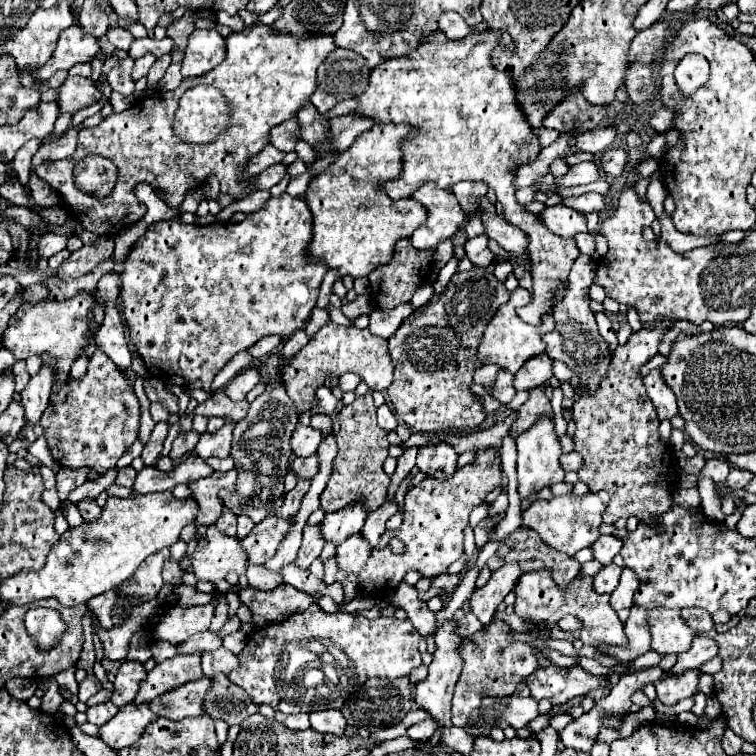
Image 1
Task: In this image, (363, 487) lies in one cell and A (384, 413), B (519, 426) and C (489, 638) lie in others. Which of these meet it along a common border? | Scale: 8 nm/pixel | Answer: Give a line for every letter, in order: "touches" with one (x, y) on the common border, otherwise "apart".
A: touches (377, 422)
B: apart
C: apart

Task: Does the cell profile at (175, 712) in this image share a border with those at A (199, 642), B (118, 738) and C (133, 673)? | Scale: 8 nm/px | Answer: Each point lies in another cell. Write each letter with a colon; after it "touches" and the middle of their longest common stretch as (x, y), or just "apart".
A: apart
B: touches (153, 710)
C: apart

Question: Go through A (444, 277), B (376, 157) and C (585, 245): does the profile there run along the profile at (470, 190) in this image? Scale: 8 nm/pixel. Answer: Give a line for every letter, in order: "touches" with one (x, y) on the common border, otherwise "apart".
A: apart
B: apart
C: apart

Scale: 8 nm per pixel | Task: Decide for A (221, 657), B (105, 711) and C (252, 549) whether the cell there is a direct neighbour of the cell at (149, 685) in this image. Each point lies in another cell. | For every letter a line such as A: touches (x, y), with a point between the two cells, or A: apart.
A: touches (201, 663)
B: apart
C: apart

